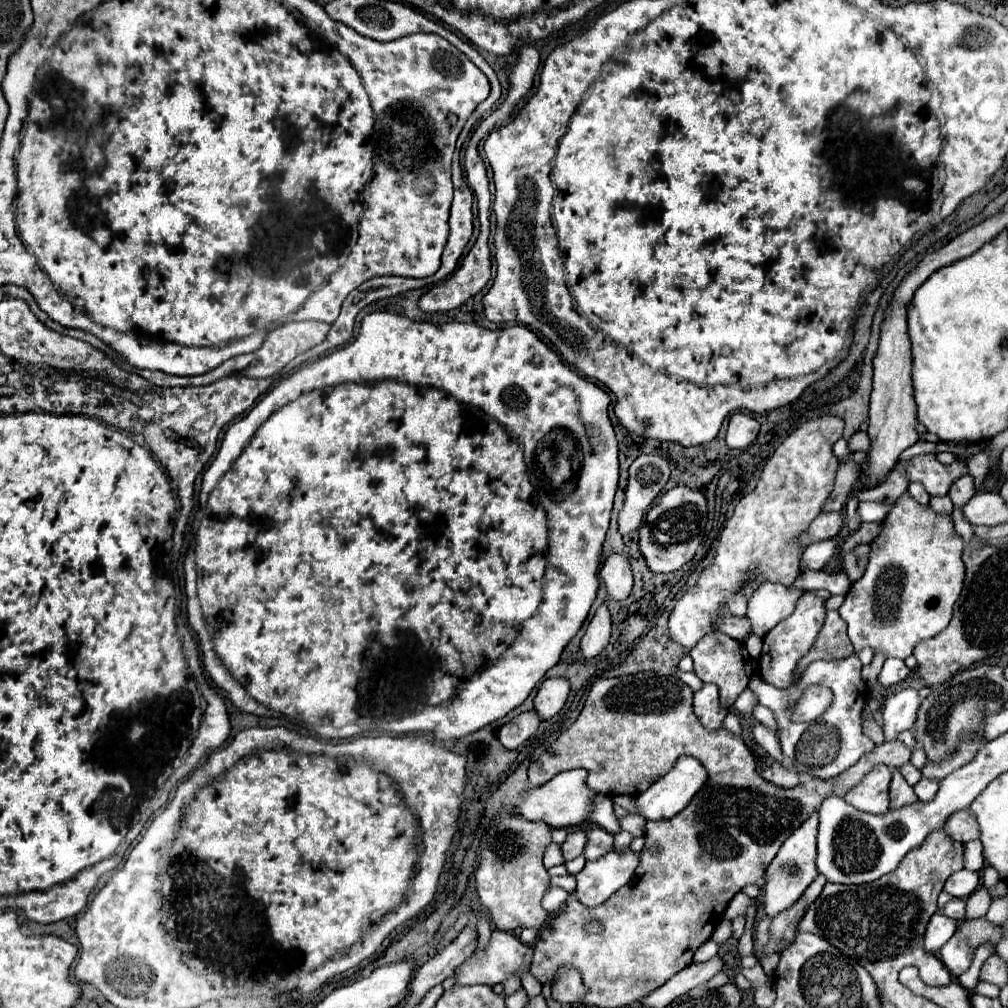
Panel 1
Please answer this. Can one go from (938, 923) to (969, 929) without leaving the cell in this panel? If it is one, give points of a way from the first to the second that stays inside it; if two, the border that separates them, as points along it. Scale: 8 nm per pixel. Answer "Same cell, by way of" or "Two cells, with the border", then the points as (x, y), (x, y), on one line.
Two cells, with the border (938, 954), (940, 948), (947, 944), (956, 933), (959, 921)

